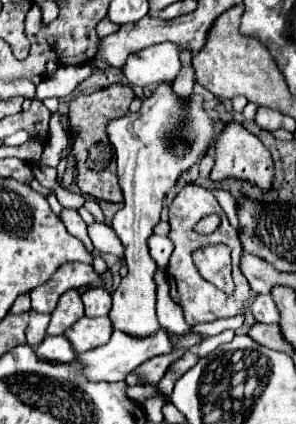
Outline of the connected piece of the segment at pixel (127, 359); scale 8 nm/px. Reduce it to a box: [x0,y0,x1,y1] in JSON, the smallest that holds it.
[77,330,173,382]

